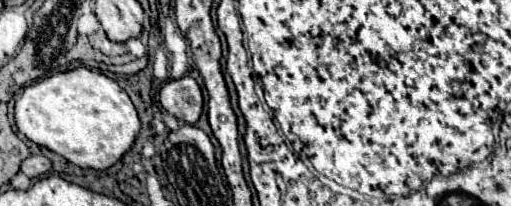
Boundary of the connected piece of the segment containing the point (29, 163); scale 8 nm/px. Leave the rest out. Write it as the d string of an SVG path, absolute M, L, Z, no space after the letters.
M28 156L24 162L22 162L22 168L20 168L28 178L38 178L42 174L48 174L52 170L52 162L46 158L46 156Z

